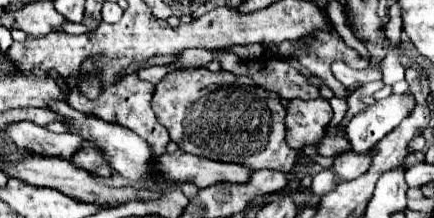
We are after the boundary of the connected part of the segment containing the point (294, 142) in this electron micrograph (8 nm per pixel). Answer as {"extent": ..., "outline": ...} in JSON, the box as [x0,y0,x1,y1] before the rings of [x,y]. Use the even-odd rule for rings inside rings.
{"extent":[286,98,332,150],"outline":[[[324,98],[290,100],[286,102],[286,112],[286,142],[294,150],[302,150],[306,142],[318,144],[332,118],[332,108]]]}

